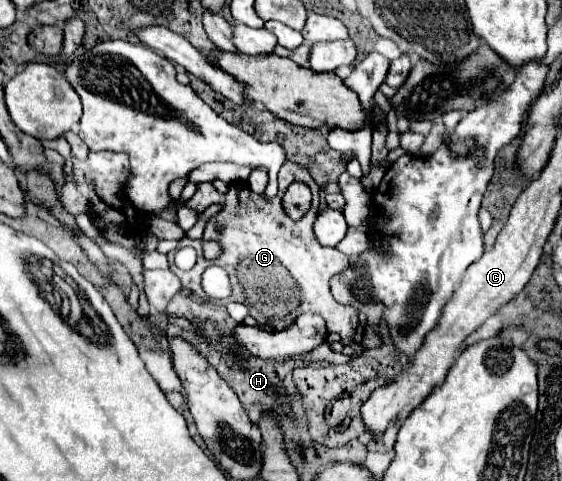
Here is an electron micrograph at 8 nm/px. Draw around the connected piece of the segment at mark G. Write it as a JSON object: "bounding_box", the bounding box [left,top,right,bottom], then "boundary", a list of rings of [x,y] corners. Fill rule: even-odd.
{"bounding_box":[170,164,358,344],"boundary":[[[284,164],[278,172],[276,198],[268,198],[264,194],[258,196],[248,186],[240,186],[240,184],[232,184],[226,194],[220,194],[210,182],[204,182],[198,186],[196,194],[188,200],[186,206],[202,214],[212,204],[222,204],[222,210],[212,218],[212,222],[206,224],[202,240],[218,240],[224,252],[218,260],[208,262],[202,256],[202,240],[184,242],[184,246],[196,248],[198,262],[190,272],[182,272],[174,266],[174,260],[170,260],[172,262],[170,268],[182,280],[182,286],[192,290],[200,298],[206,298],[200,286],[202,272],[210,264],[222,266],[232,282],[230,300],[244,302],[250,308],[250,316],[258,324],[284,328],[286,324],[294,322],[294,318],[300,312],[316,312],[326,320],[330,332],[338,332],[342,336],[342,342],[350,344],[350,336],[358,326],[358,312],[352,310],[350,306],[340,306],[330,294],[330,278],[338,272],[344,272],[344,268],[348,268],[350,262],[348,256],[340,254],[336,248],[326,248],[318,244],[312,232],[312,224],[318,216],[318,204],[320,204],[320,186],[314,182],[314,178],[298,166]],[[292,182],[304,182],[312,192],[312,206],[298,222],[286,216],[282,208],[282,196]],[[216,222],[222,230],[218,230]]]}

